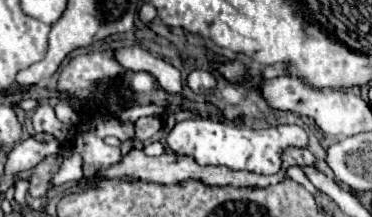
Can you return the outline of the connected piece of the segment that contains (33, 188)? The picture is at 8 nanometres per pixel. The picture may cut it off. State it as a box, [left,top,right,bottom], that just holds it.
[17,156,63,198]

